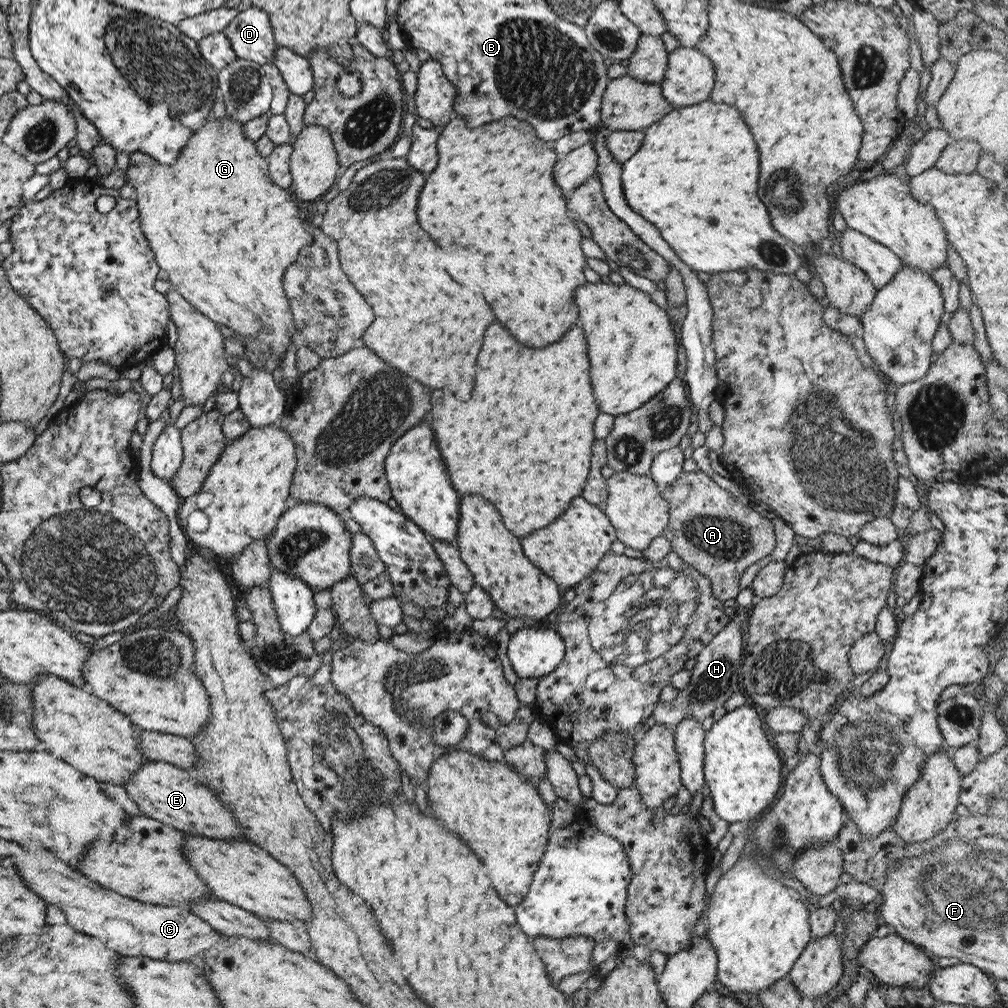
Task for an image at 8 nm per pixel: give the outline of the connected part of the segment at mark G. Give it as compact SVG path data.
M226 115L220 119L209 116L203 120L203 124L199 124L199 128L195 128L193 131L186 145L183 145L183 148L179 150L179 154L177 154L176 161L173 164L155 162L150 156L141 154L141 152L133 152L129 156L126 180L134 190L133 199L136 202L139 226L145 240L147 240L147 244L149 244L149 248L152 249L159 271L169 282L170 287L175 292L179 292L179 296L183 300L187 300L197 312L207 316L213 323L227 326L235 334L235 338L241 338L243 348L245 348L245 357L251 360L254 368L261 368L271 372L280 366L282 357L285 354L285 350L287 350L287 346L291 344L291 340L300 342L299 332L295 328L287 297L283 293L282 279L285 268L297 260L299 248L311 244L312 236L303 228L303 224L298 217L296 200L291 192L288 189L275 186L269 180L266 158L259 156L253 141L246 140L246 137L243 137L243 124L241 122L237 122L235 118Z

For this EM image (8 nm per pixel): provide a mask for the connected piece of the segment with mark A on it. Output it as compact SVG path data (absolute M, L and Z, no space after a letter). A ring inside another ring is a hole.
M682 470L671 485L661 489L660 496L668 506L669 519L662 536L670 543L670 552L708 580L715 598L735 598L743 571L775 548L770 520L737 502L699 470Z

